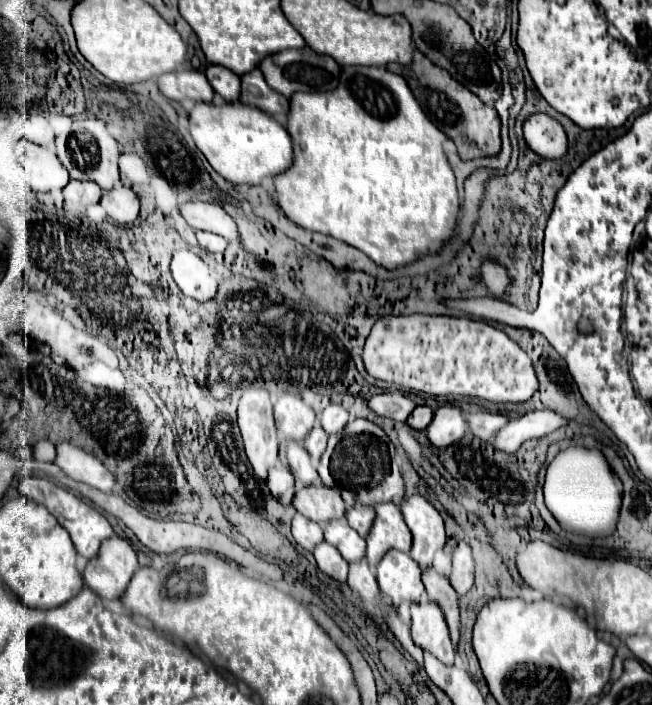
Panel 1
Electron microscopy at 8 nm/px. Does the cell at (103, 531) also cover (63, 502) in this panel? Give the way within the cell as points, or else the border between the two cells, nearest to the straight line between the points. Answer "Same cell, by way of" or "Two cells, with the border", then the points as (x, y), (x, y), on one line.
Same cell, by way of (81, 516)

